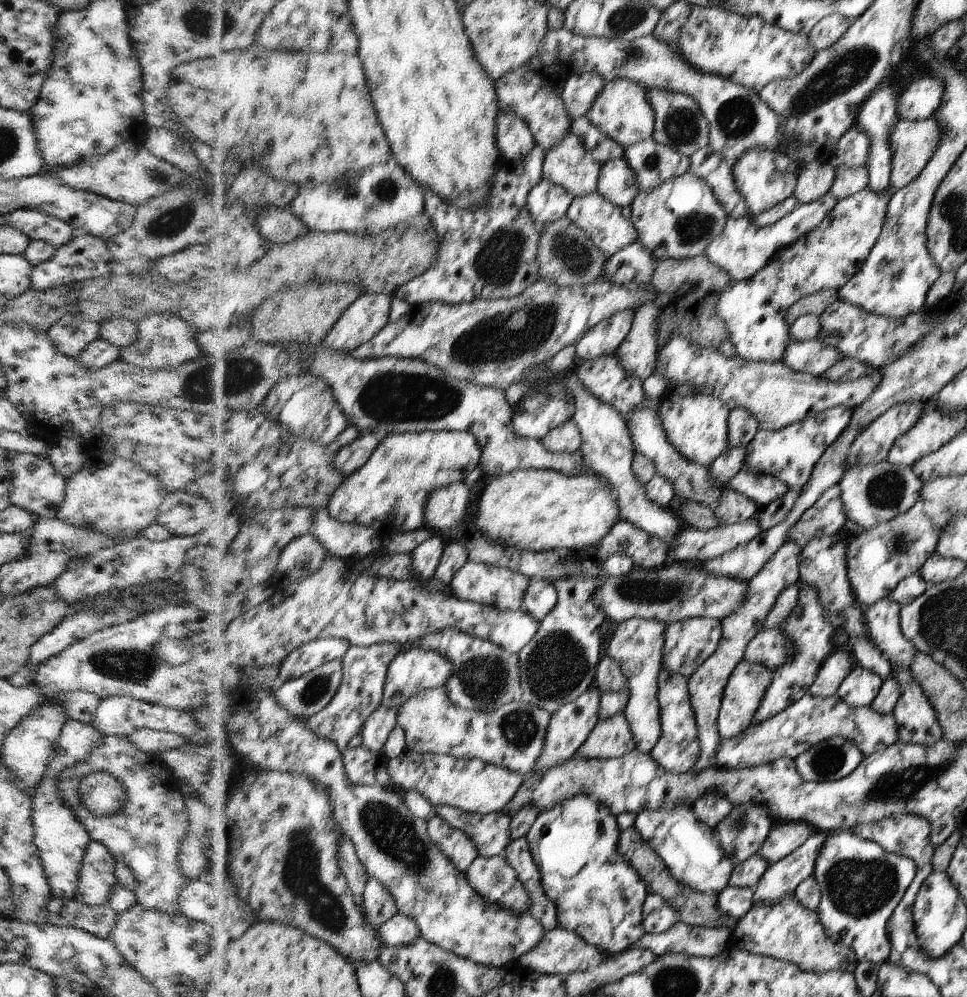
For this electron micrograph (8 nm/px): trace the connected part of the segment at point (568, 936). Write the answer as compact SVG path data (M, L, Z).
M558 926L545 936L541 947L532 948L518 958L529 974L558 975L563 979L572 972L593 969L607 960L604 952L589 948L577 934Z

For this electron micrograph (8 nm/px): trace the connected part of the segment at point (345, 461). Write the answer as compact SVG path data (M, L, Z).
M374 431L364 433L350 446L343 446L336 455L336 462L334 463L336 470L340 470L342 474L347 476L358 472L370 462L370 458L374 456L374 452L378 450L384 439L380 440L377 431Z

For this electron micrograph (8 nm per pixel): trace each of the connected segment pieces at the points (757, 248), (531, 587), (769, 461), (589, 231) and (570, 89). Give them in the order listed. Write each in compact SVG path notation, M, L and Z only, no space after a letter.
M827 192L824 196L820 196L816 202L799 203L790 214L778 222L764 227L752 225L750 214L740 220L726 221L726 234L722 234L722 242L714 242L714 246L710 246L710 250L706 250L705 255L710 259L710 262L728 271L734 282L746 282L754 274L758 274L780 250L796 244L804 234L808 236L810 230L818 228L820 222L830 216L837 201L831 192Z
M530 579L530 584L526 588L524 594L525 601L522 607L525 611L529 611L541 623L557 602L556 588L552 586L552 582L546 579Z
M838 405L821 413L815 414L806 420L785 426L784 429L774 431L758 429L757 436L752 444L746 446L746 470L754 474L768 474L779 478L788 487L801 490L809 482L817 462L824 456L829 446L838 440L838 437L849 428L853 420L854 407Z
M597 190L586 196L575 198L573 204L569 206L567 217L592 239L606 258L620 252L638 239L634 223L622 215L622 207L598 194Z
M571 73L565 82L563 98L571 120L584 116L593 108L598 94L605 88L605 80L596 73Z

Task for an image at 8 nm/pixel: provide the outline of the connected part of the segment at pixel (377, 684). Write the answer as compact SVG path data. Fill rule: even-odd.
M377 644L363 647L353 646L343 658L345 681L341 684L337 696L321 713L307 719L308 725L318 736L330 738L338 744L340 750L348 750L354 736L363 732L370 717L383 704L385 686L390 665L399 652L406 646L401 644Z

